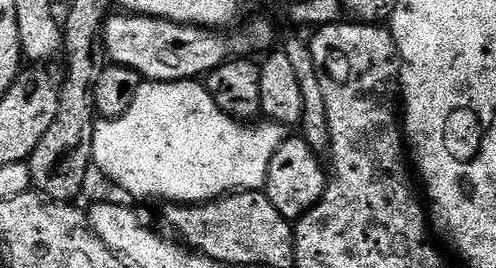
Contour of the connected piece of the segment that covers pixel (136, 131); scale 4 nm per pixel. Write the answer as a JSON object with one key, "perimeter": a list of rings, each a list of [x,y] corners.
{"perimeter":[[[184,79],[174,83],[150,83],[142,82],[139,93],[135,93],[135,101],[131,101],[131,109],[123,113],[123,117],[118,119],[101,119],[94,129],[93,158],[92,166],[97,167],[114,183],[117,187],[122,187],[129,195],[134,195],[137,199],[166,199],[164,202],[169,205],[188,205],[190,203],[210,203],[212,199],[221,199],[225,195],[231,195],[239,191],[260,191],[267,181],[267,173],[271,169],[271,157],[283,145],[287,138],[286,128],[279,123],[268,121],[257,121],[252,125],[231,118],[211,97],[208,86],[204,82]]]}

